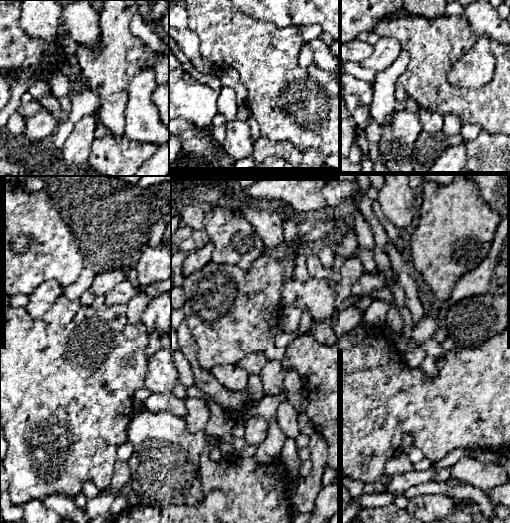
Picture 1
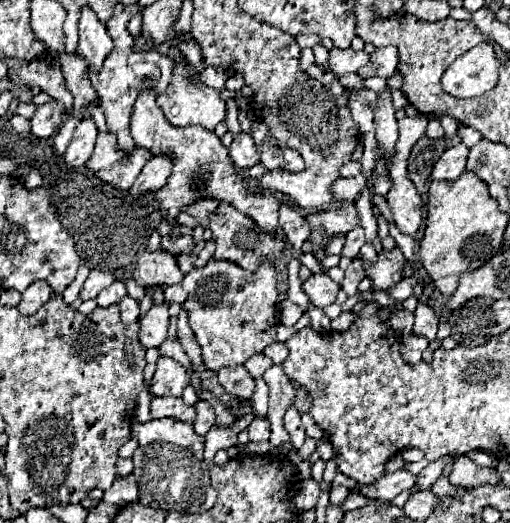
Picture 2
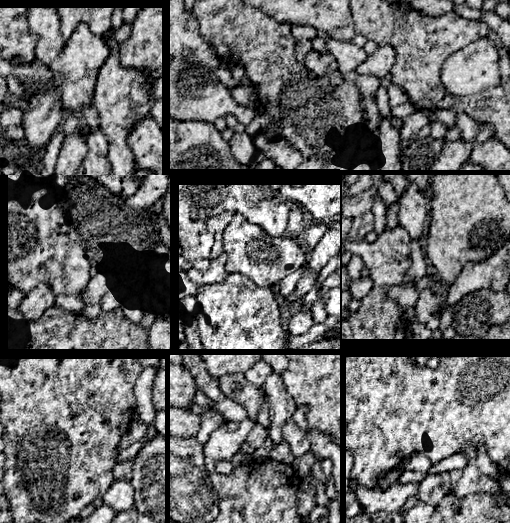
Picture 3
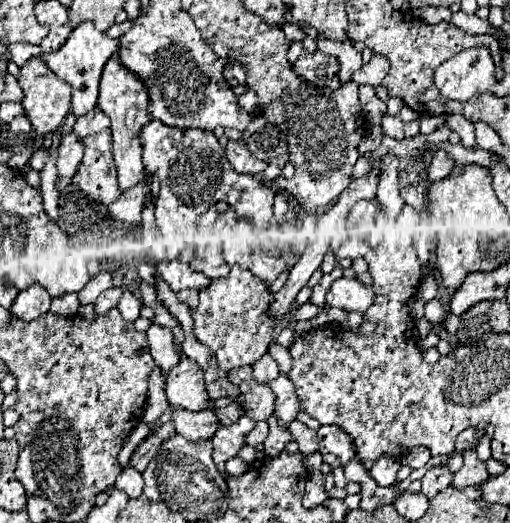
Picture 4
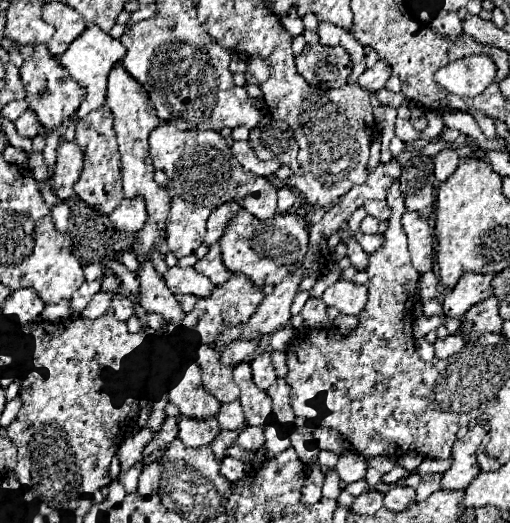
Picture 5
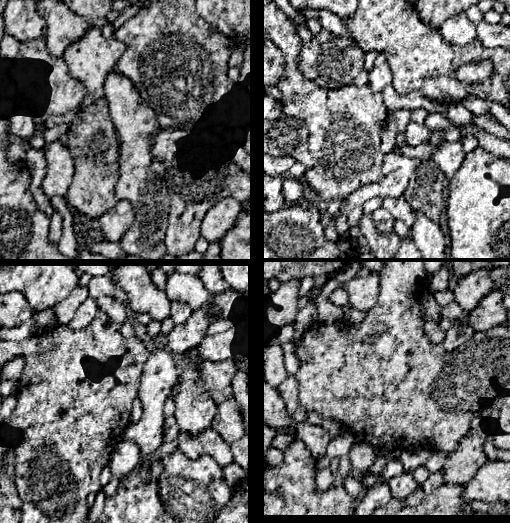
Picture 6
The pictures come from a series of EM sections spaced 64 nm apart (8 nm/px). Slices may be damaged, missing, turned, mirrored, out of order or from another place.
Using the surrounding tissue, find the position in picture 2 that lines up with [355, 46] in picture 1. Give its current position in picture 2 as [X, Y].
[353, 50]

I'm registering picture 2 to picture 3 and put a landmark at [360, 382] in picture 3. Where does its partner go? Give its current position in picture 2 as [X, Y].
[355, 374]

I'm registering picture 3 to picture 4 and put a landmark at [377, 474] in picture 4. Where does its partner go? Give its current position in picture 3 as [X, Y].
[377, 482]

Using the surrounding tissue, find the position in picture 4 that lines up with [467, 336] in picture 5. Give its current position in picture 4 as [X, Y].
[472, 336]

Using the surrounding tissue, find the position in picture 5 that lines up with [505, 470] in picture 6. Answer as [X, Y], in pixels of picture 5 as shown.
[497, 478]

